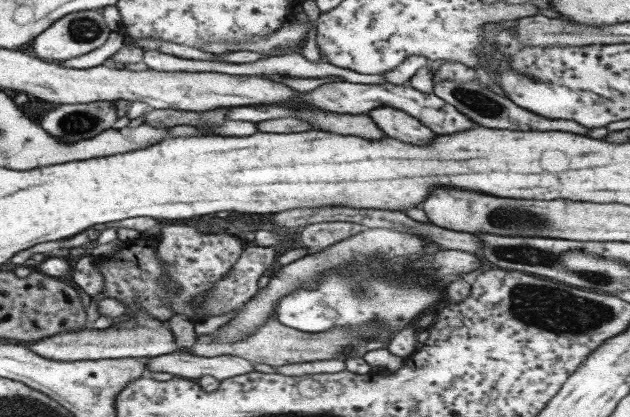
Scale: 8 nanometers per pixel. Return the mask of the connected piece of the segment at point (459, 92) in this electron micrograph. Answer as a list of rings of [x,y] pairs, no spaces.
[[[478,79],[467,83],[457,83],[451,80],[441,80],[434,84],[434,95],[453,105],[460,113],[466,115],[478,126],[490,127],[490,129],[510,129],[510,131],[565,131],[568,133],[588,133],[588,127],[580,127],[580,123],[562,119],[544,119],[519,105],[514,105],[511,99],[500,96],[486,87],[482,87]]]

